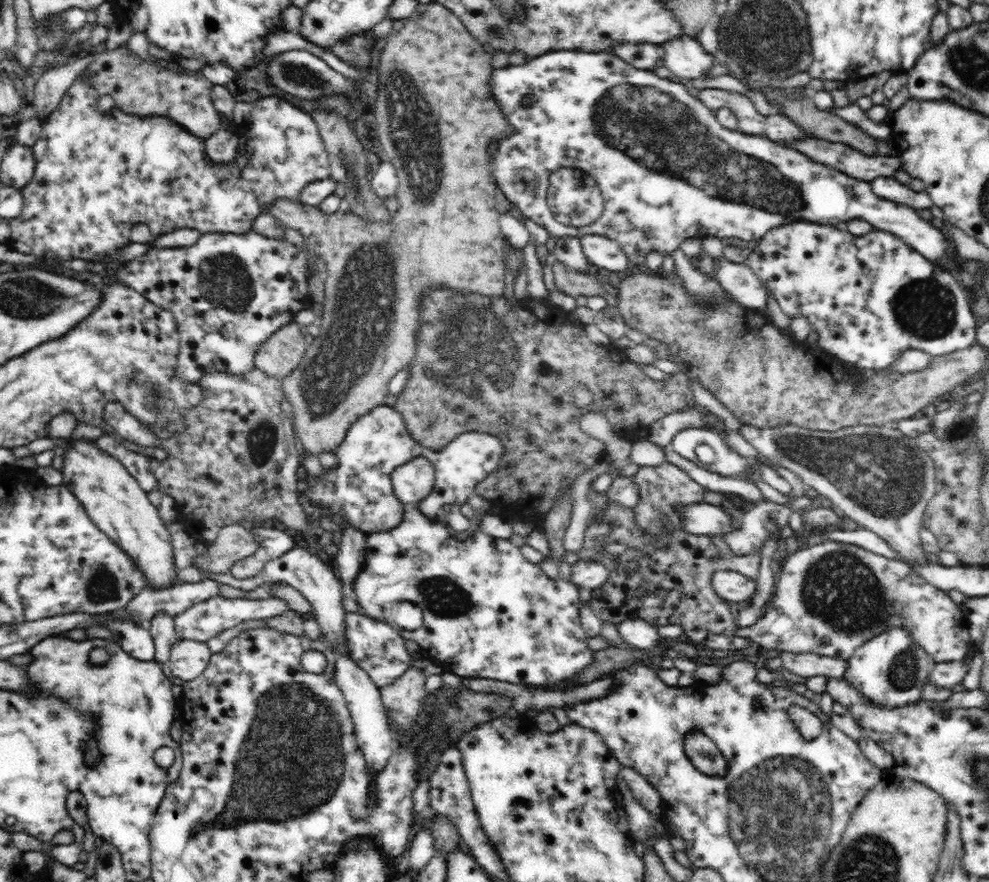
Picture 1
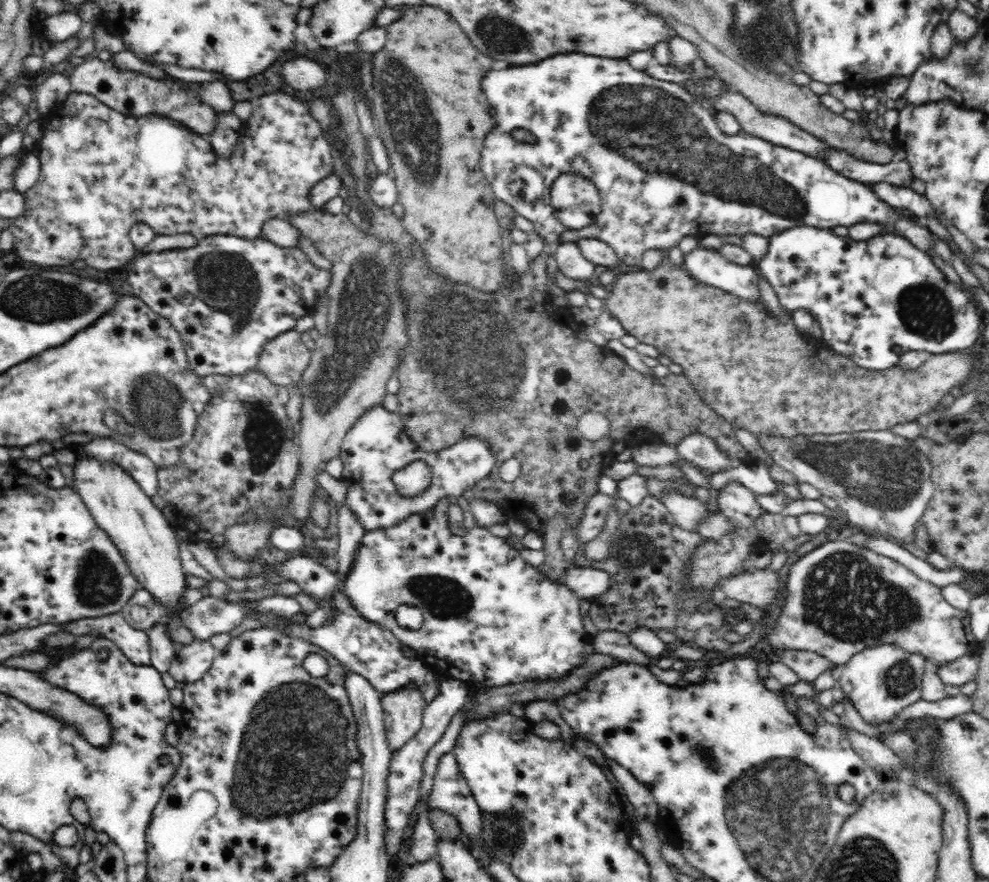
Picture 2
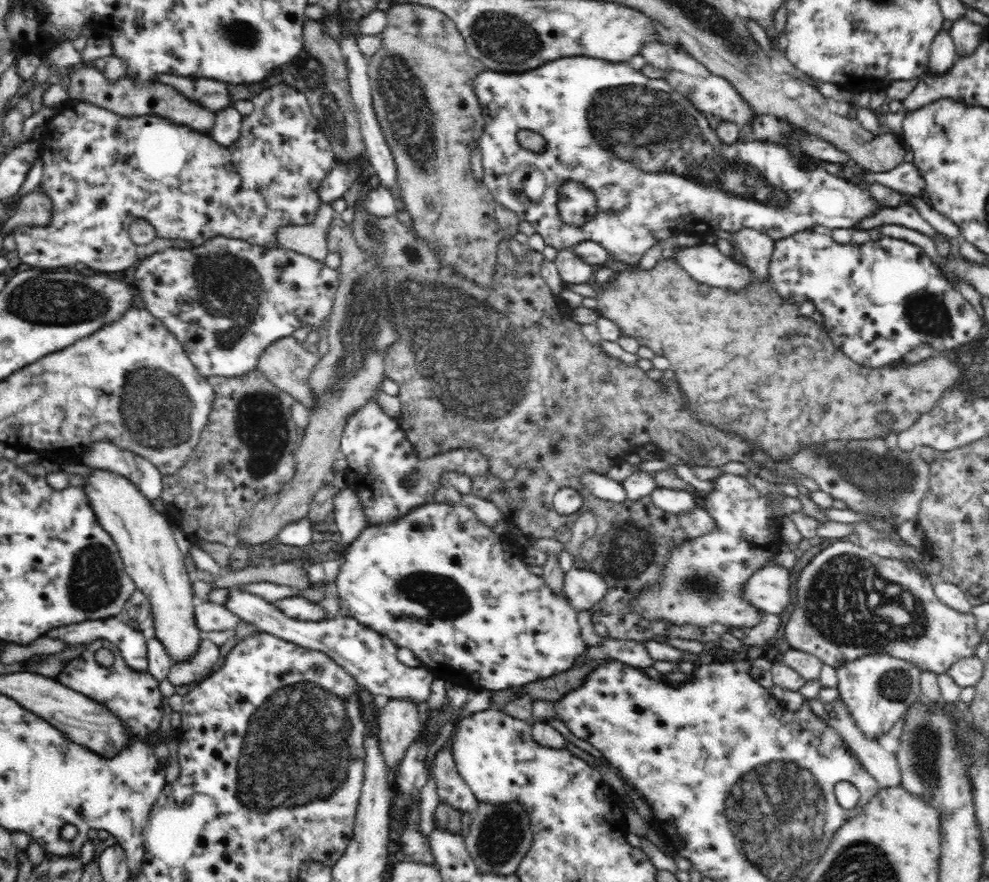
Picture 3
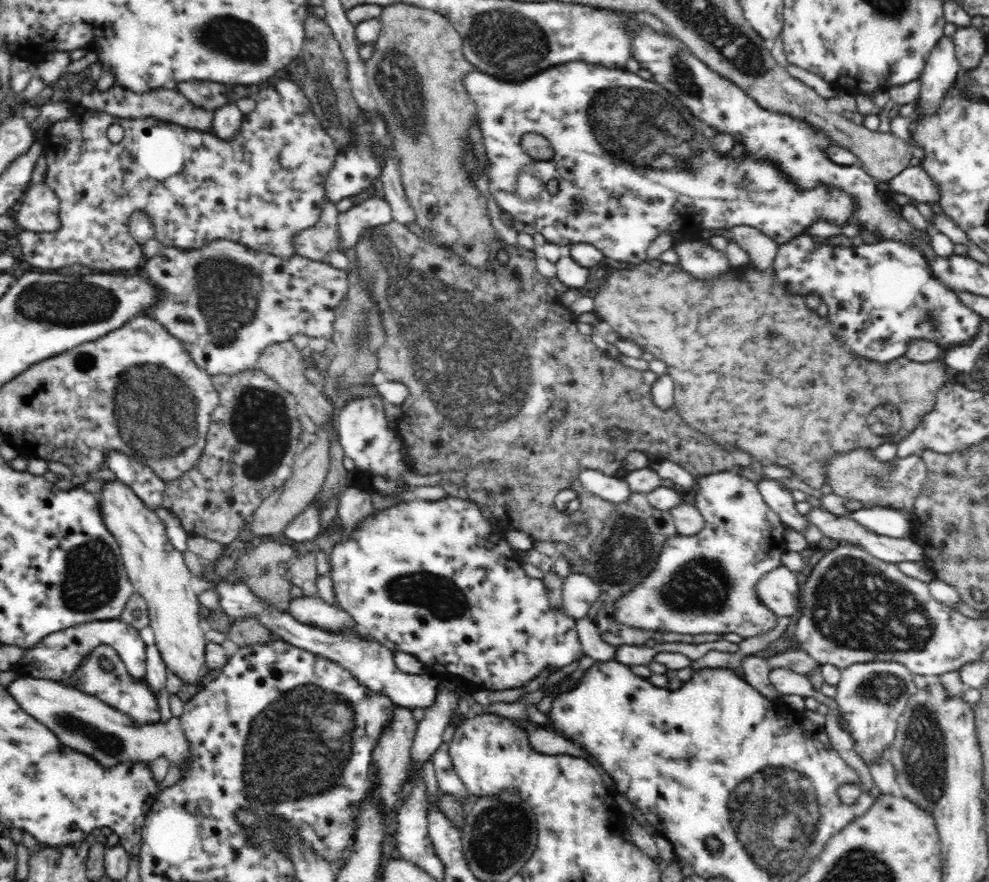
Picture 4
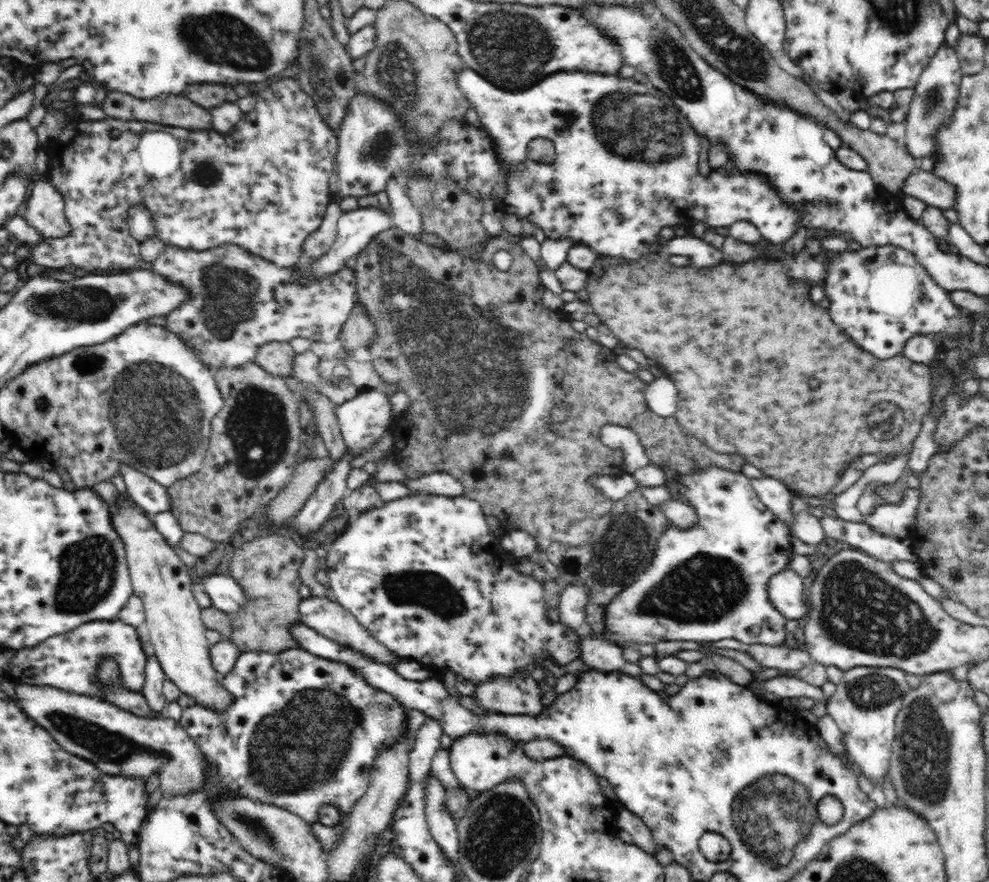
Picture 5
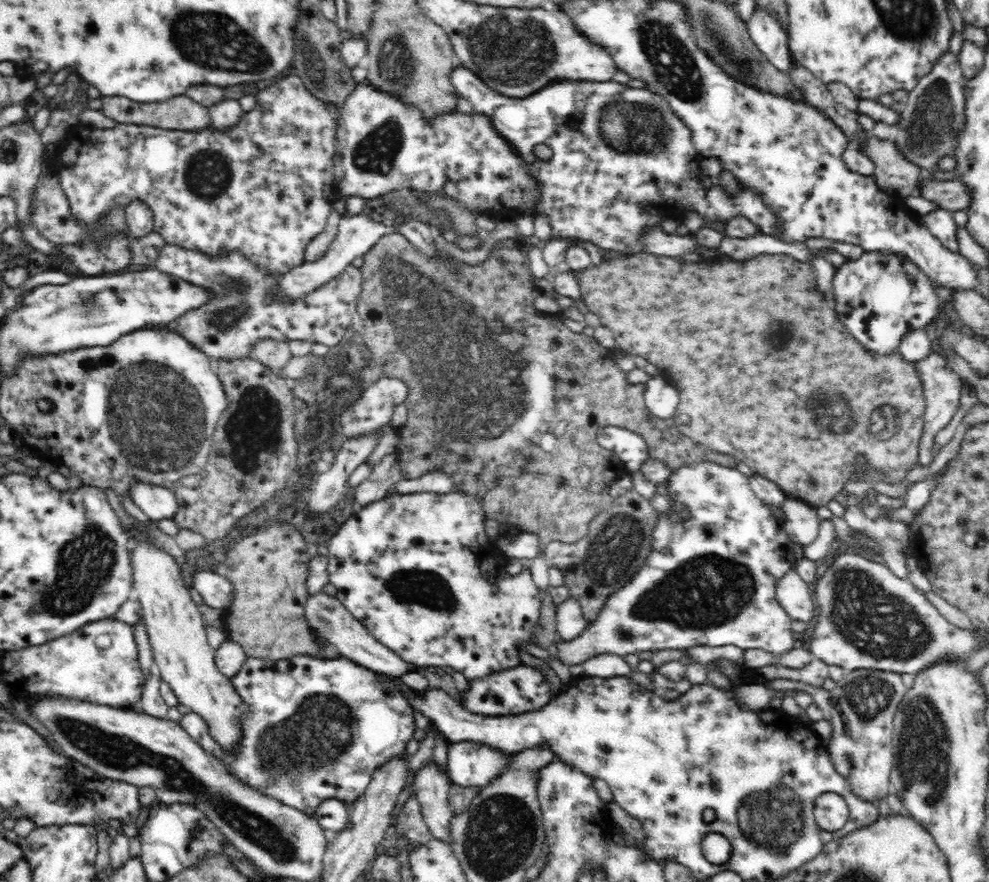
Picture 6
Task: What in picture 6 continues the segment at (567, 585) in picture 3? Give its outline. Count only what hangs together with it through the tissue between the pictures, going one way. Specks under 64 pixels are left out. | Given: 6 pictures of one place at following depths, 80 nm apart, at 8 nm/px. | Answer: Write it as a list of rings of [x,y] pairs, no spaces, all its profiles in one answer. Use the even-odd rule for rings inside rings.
[[[568,596],[568,599],[557,606],[556,630],[562,641],[574,640],[580,636],[589,625],[582,614],[580,602]]]

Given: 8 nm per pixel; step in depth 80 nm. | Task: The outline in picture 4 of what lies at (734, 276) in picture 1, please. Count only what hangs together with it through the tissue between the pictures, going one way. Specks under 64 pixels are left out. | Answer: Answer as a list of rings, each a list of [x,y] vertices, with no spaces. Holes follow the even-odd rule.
[[[683,240],[672,248],[680,256],[678,264],[682,264],[684,270],[690,270],[690,274],[697,279],[710,280],[728,272],[730,268],[736,268],[730,266],[724,252],[712,247],[708,240]]]

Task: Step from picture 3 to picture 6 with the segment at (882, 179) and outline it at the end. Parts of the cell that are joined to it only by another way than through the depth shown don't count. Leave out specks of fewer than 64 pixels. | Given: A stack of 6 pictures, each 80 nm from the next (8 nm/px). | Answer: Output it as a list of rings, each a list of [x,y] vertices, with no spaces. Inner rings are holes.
[[[960,180],[921,181],[919,192],[926,200],[937,203],[940,209],[964,211],[970,207],[971,191]]]

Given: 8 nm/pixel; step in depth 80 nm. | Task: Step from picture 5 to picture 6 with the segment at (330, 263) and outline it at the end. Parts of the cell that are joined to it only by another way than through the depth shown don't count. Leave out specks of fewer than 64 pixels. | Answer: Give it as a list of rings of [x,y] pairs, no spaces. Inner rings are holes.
[[[366,214],[350,215],[342,217],[339,222],[338,235],[334,238],[330,249],[320,257],[316,262],[302,263],[300,266],[291,268],[287,273],[280,276],[279,294],[285,300],[296,300],[302,298],[306,294],[310,294],[312,290],[322,286],[332,277],[338,276],[347,266],[358,256],[366,255],[380,241],[382,236],[395,232],[395,226],[386,227],[382,223],[374,222],[370,216]]]

